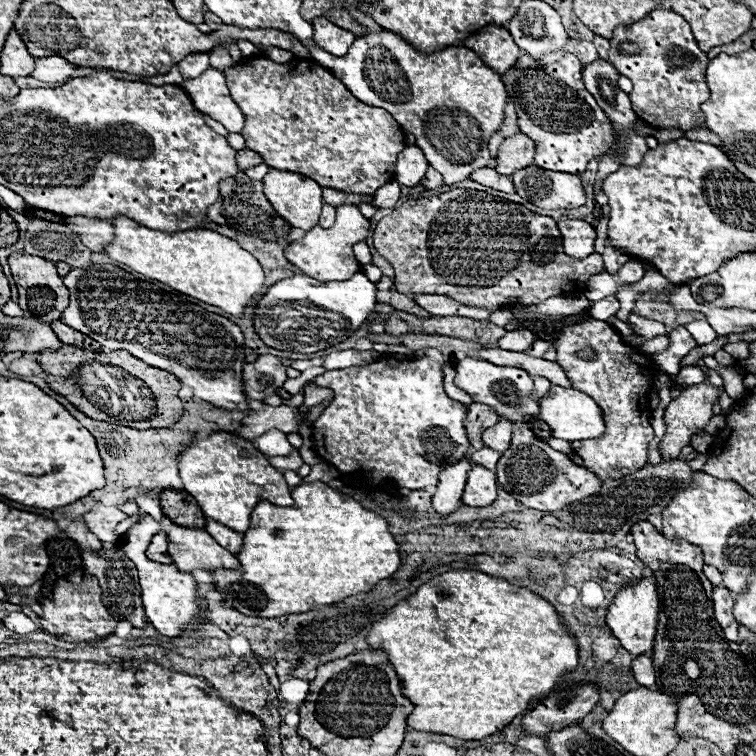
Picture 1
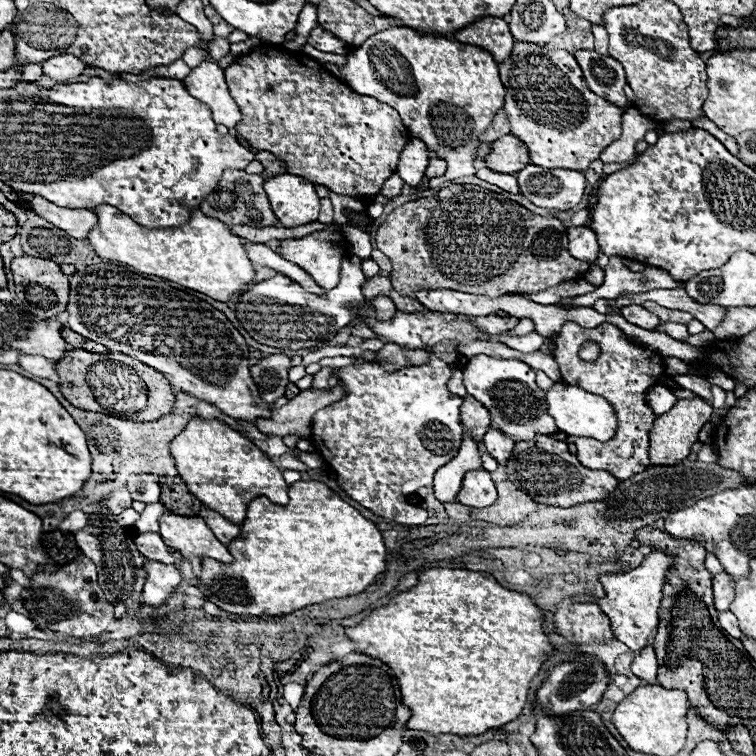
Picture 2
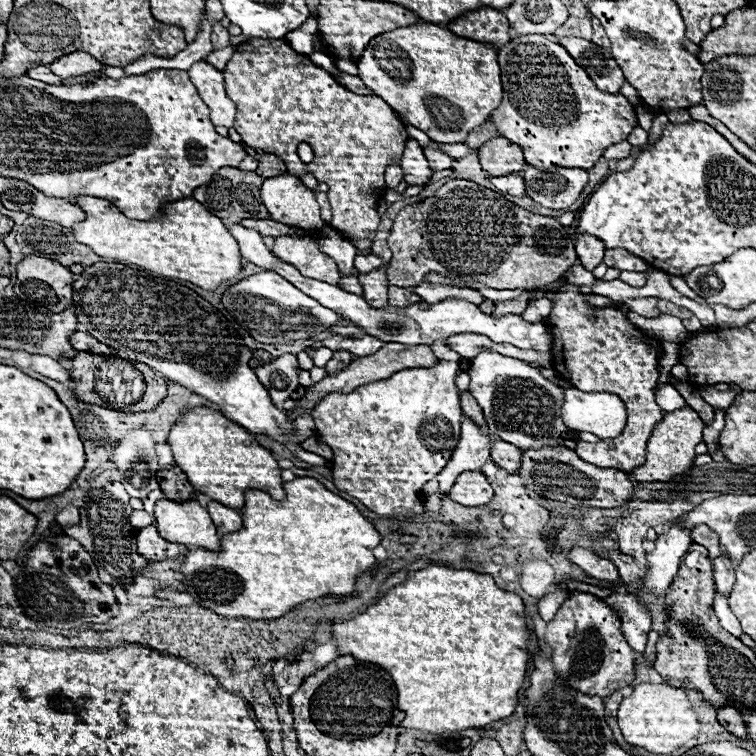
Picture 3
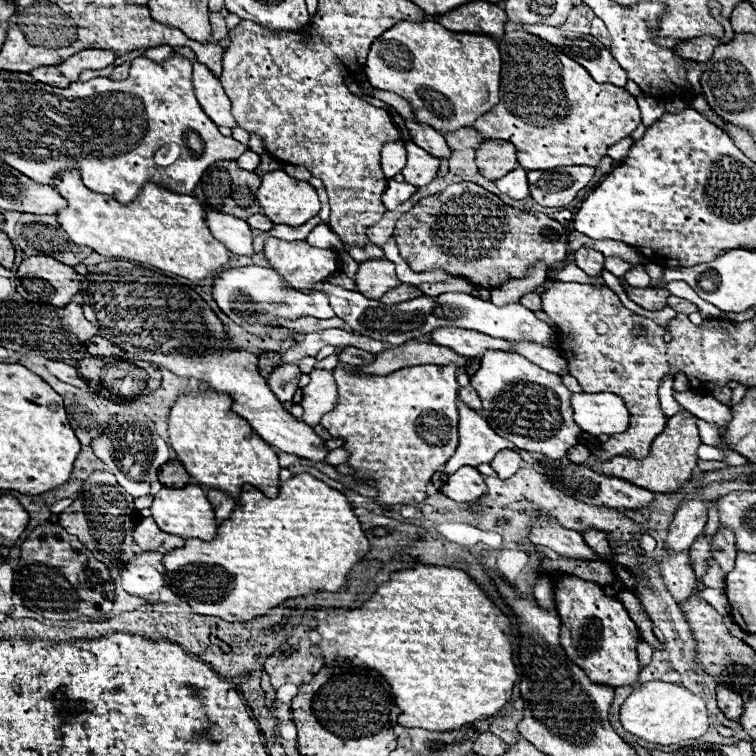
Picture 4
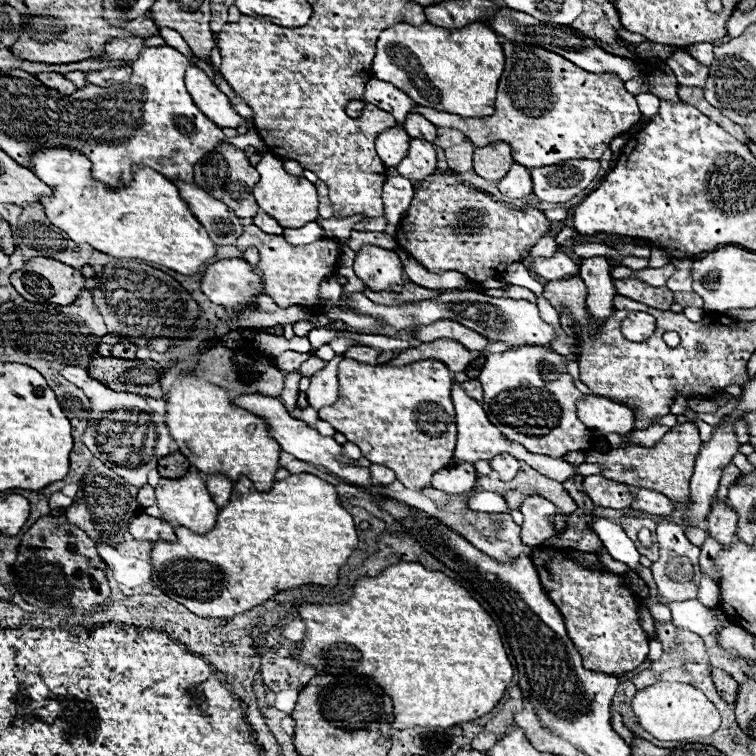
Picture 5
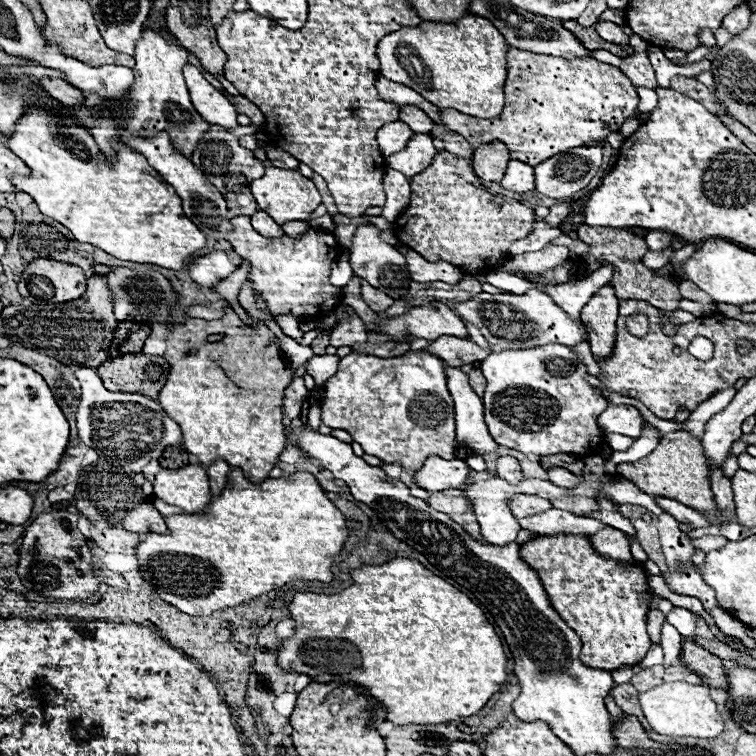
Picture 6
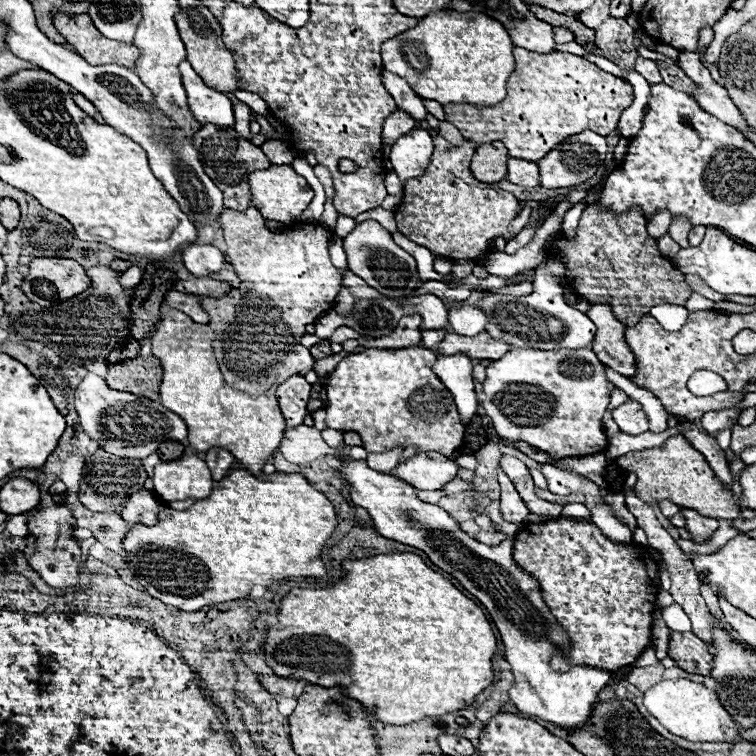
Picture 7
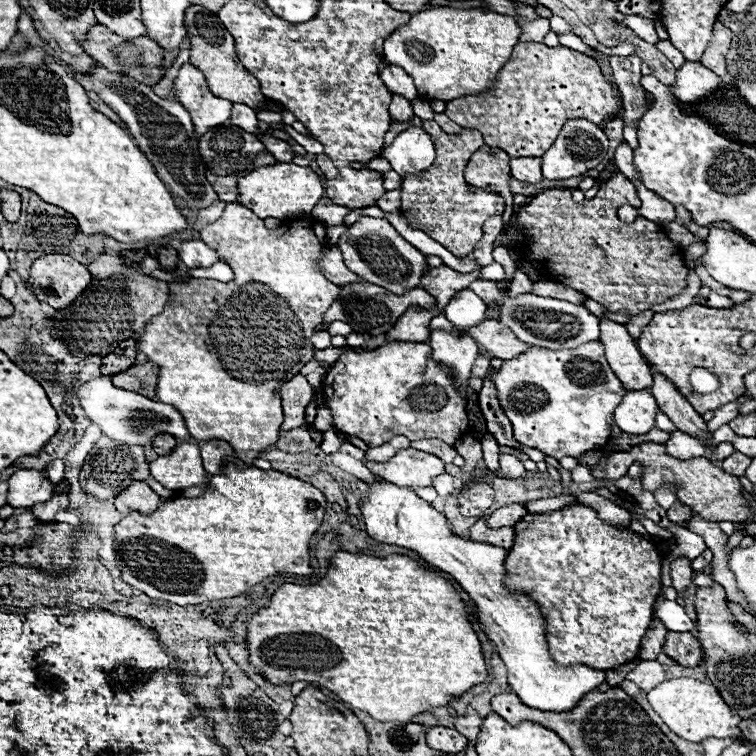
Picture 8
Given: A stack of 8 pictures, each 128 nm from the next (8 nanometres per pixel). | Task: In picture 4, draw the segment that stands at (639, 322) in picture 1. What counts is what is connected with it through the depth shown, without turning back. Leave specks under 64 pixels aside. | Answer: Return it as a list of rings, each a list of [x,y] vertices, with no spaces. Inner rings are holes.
[[[626,286],[626,294],[632,302],[652,312],[662,310],[670,296],[670,292],[664,288],[632,288],[632,286]]]

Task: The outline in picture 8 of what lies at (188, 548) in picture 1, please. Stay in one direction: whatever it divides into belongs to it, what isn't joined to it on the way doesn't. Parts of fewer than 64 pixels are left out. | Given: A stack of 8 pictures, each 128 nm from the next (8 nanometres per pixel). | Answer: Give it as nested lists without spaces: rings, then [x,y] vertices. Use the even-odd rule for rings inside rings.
[[[182,442],[170,454],[152,460],[150,472],[160,484],[164,484],[174,492],[202,484],[206,476],[206,470],[202,468],[198,444],[188,444],[188,442]]]

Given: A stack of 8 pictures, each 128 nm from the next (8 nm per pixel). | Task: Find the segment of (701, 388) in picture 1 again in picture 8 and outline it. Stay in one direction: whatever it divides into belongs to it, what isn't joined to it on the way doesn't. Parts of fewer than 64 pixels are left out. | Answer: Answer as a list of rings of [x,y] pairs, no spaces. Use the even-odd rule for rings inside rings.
[[[644,442],[640,446],[634,446],[630,452],[614,452],[608,456],[608,462],[604,468],[592,466],[592,474],[596,478],[608,478],[608,480],[616,480],[618,476],[626,476],[628,468],[640,462],[646,472],[642,474],[642,484],[646,490],[654,492],[656,488],[660,488],[664,482],[670,482],[676,486],[676,496],[680,502],[684,502],[686,506],[690,506],[696,514],[700,514],[704,520],[712,520],[712,522],[746,522],[754,516],[754,510],[748,506],[748,500],[742,496],[742,484],[738,480],[738,476],[724,472],[718,464],[714,464],[712,460],[700,456],[700,458],[690,458],[690,460],[678,460],[666,454],[664,444],[654,444],[654,442]]]

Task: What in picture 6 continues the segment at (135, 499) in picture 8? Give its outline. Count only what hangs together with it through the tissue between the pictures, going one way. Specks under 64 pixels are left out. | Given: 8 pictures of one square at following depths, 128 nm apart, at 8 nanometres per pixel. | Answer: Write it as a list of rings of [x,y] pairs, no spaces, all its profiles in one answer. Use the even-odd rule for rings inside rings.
[[[150,500],[140,502],[136,508],[132,508],[126,518],[122,520],[122,526],[130,532],[166,532],[164,516],[154,508]]]

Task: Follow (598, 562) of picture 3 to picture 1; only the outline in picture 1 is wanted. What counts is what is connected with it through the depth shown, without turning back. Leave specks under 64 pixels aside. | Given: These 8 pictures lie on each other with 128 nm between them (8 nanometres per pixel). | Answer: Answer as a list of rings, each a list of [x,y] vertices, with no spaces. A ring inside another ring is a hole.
[[[654,574],[640,578],[636,584],[628,584],[620,588],[606,610],[606,624],[610,626],[612,634],[622,642],[622,646],[634,656],[652,656],[654,636],[656,636],[656,616],[660,600],[656,594],[656,578]]]

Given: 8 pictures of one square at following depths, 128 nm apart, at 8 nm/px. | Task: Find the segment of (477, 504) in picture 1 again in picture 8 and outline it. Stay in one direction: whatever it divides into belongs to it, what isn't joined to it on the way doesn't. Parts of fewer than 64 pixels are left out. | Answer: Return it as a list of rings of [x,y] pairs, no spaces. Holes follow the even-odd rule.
[[[414,448],[398,450],[390,460],[386,462],[372,462],[362,460],[378,478],[396,484],[396,486],[430,486],[434,476],[444,474],[444,464],[440,458],[420,452]]]

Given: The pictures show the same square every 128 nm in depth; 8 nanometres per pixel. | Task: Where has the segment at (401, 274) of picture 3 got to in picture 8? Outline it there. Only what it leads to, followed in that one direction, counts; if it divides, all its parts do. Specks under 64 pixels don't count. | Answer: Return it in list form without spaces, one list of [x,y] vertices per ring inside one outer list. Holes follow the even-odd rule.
[[[422,120],[422,128],[434,136],[436,160],[430,168],[402,178],[402,214],[412,228],[424,230],[454,256],[466,256],[482,238],[484,220],[504,212],[502,196],[474,188],[464,180],[466,162],[478,148],[484,146],[484,138],[476,128],[462,128],[460,134],[446,134],[434,120]]]

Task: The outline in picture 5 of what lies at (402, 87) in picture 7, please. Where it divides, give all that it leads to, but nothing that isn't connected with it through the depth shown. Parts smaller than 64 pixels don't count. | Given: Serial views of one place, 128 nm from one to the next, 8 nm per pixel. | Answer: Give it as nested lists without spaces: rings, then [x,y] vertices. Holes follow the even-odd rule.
[[[408,114],[404,122],[404,130],[412,138],[424,138],[430,142],[436,140],[436,126],[430,124],[422,114]]]

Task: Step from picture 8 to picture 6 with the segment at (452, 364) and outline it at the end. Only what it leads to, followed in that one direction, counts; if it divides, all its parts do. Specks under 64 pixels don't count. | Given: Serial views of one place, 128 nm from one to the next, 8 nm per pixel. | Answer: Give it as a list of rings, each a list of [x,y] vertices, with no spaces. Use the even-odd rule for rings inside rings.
[[[446,366],[446,378],[456,408],[456,440],[472,448],[476,454],[496,450],[498,444],[488,434],[484,422],[482,398],[478,398],[468,384],[468,374],[462,372],[462,368]]]

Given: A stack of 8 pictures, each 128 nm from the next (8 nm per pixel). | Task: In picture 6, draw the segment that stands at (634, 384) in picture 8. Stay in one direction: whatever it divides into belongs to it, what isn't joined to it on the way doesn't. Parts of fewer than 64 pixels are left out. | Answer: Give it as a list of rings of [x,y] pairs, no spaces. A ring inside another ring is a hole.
[[[606,284],[582,308],[582,322],[588,328],[588,342],[596,360],[606,360],[612,354],[616,342],[616,320],[618,298]]]

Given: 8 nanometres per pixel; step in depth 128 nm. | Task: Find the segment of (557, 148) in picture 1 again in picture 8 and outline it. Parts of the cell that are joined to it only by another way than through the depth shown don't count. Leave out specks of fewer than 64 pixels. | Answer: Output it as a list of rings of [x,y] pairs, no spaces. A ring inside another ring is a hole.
[[[520,42],[514,48],[506,66],[498,74],[500,76],[494,80],[494,88],[490,88],[488,92],[450,100],[446,104],[446,114],[464,128],[478,128],[484,136],[486,146],[500,148],[510,158],[542,156],[542,152],[546,152],[554,144],[562,126],[570,118],[586,118],[594,124],[602,124],[604,118],[608,120],[618,112],[618,98],[614,96],[610,82],[600,72],[598,62],[566,46],[548,48],[546,44],[522,44]]]

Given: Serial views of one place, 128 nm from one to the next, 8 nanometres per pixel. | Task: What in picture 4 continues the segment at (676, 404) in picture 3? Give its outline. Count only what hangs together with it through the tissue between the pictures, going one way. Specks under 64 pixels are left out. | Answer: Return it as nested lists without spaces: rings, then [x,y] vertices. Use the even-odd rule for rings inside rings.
[[[690,390],[686,392],[674,392],[676,400],[680,406],[684,406],[690,414],[706,420],[706,422],[712,422],[718,426],[718,432],[720,436],[726,434],[726,428],[730,424],[730,418],[732,418],[732,412],[726,404],[718,402],[714,396],[704,396],[704,394],[694,394]]]

